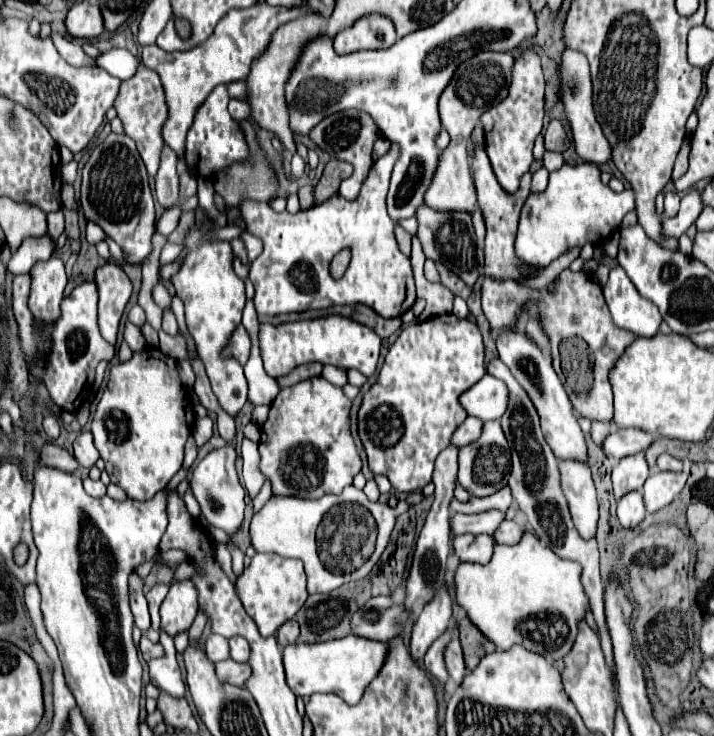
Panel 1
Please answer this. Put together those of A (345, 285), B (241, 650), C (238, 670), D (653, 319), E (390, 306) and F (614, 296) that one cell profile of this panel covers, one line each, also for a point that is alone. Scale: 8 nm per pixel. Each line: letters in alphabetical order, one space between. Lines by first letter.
A E
B
C
D F

